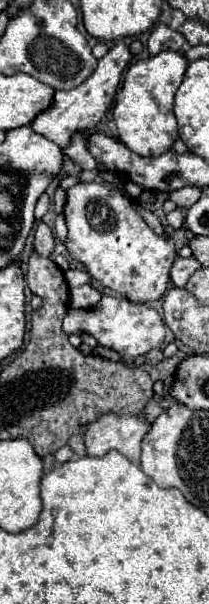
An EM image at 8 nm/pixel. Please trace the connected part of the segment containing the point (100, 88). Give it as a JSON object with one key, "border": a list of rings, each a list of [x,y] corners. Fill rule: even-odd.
{"border":[[[117,42],[115,46],[109,48],[109,52],[99,60],[97,64],[97,70],[83,82],[79,84],[77,88],[73,90],[59,90],[53,94],[53,102],[47,110],[39,112],[35,116],[35,120],[31,122],[31,128],[45,136],[47,140],[55,142],[57,146],[67,146],[71,142],[71,136],[73,132],[85,132],[85,130],[91,130],[97,126],[97,122],[105,116],[105,112],[109,110],[113,98],[115,98],[115,92],[119,88],[119,82],[121,82],[121,74],[125,70],[125,66],[131,62],[131,52],[129,48],[123,44],[123,42]]]}

